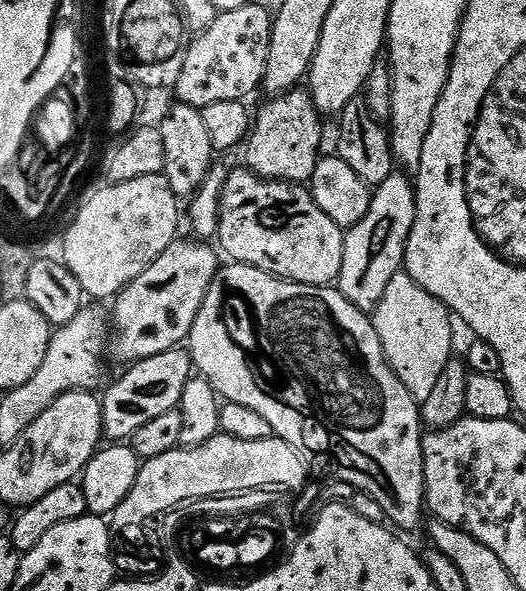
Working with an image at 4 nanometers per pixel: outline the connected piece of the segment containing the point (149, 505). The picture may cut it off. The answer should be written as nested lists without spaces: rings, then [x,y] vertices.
[[[218,434],[194,448],[182,446],[144,461],[135,486],[131,486],[131,494],[113,511],[111,524],[137,524],[137,520],[145,520],[145,516],[163,516],[163,510],[176,506],[178,501],[237,492],[237,488],[299,488],[306,475],[305,460],[285,440],[272,436],[259,442],[243,442],[243,438]]]

